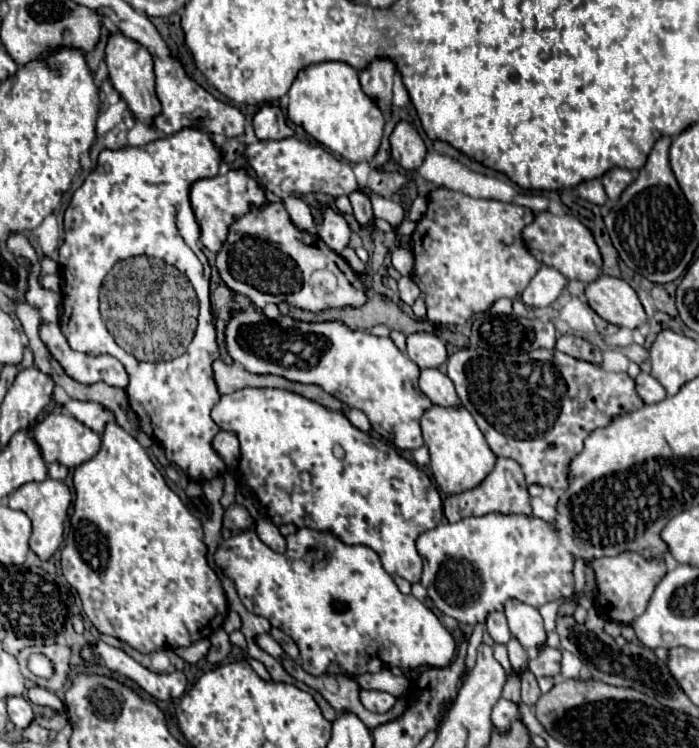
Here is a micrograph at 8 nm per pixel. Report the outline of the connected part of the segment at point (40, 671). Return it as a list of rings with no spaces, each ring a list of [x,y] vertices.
[[[32,654],[30,660],[28,660],[28,666],[36,676],[42,676],[42,678],[50,678],[52,672],[54,672],[52,662],[46,656],[40,656],[40,654]]]

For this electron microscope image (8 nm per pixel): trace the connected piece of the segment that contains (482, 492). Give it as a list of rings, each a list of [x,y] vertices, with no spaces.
[[[498,458],[496,468],[486,476],[486,480],[476,486],[474,490],[468,490],[464,494],[454,494],[444,498],[444,516],[448,522],[458,522],[468,516],[484,516],[488,512],[516,512],[516,514],[532,514],[530,508],[530,496],[528,496],[528,484],[524,480],[524,472],[520,464],[508,458]]]

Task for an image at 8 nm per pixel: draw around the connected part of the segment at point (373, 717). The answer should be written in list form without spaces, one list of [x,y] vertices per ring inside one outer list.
[[[290,658],[282,660],[282,666],[286,668],[286,672],[288,672],[290,676],[294,676],[296,680],[304,682],[306,686],[318,690],[318,692],[326,698],[326,702],[328,702],[332,708],[336,708],[340,714],[344,714],[344,712],[356,714],[356,716],[366,724],[368,730],[374,730],[374,728],[380,726],[380,724],[386,724],[386,722],[392,722],[392,720],[400,718],[400,716],[406,712],[406,708],[408,708],[406,702],[400,698],[400,700],[396,702],[396,706],[394,706],[388,714],[372,714],[372,712],[368,712],[368,710],[362,706],[362,702],[360,702],[360,698],[358,698],[360,686],[358,686],[356,680],[352,680],[350,676],[340,676],[340,674],[338,674],[338,676],[334,676],[334,674],[332,674],[332,676],[330,676],[330,674],[326,674],[326,676],[312,676],[312,674],[308,674],[308,672],[304,672],[302,666],[296,664],[296,662],[290,660]]]

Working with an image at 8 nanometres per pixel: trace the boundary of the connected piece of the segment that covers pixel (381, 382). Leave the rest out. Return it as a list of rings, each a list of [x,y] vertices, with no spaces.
[[[250,308],[242,312],[232,312],[232,318],[226,326],[226,346],[230,356],[234,358],[236,364],[242,364],[248,372],[254,374],[276,374],[294,382],[302,384],[316,384],[324,388],[324,392],[332,394],[340,402],[348,404],[350,408],[360,408],[370,420],[372,430],[388,444],[394,444],[398,450],[416,450],[424,446],[422,430],[420,430],[420,418],[422,414],[432,406],[430,398],[418,388],[418,378],[420,378],[420,368],[404,356],[396,344],[390,338],[378,338],[362,330],[350,330],[348,326],[340,322],[296,322],[288,316],[288,330],[286,326],[280,326],[280,322],[272,322],[270,330],[270,320],[264,316],[262,310]]]

